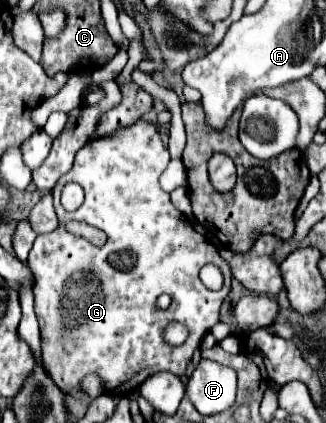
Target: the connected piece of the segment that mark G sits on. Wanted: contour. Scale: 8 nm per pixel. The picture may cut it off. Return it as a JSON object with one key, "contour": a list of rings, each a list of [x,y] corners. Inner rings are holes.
{"contour":[[[140,119],[132,127],[116,129],[112,135],[94,139],[84,145],[78,151],[70,173],[66,173],[52,189],[54,209],[60,225],[52,233],[36,237],[26,265],[36,275],[34,297],[36,317],[42,333],[42,359],[48,375],[52,375],[52,381],[68,395],[84,397],[84,393],[78,391],[78,385],[86,373],[100,375],[108,383],[108,389],[120,395],[124,395],[126,389],[136,389],[158,371],[172,371],[174,375],[182,375],[188,361],[192,359],[194,349],[200,345],[202,335],[218,323],[222,301],[230,291],[232,273],[228,263],[220,257],[218,249],[204,235],[194,231],[188,219],[172,205],[170,195],[162,191],[158,179],[168,163],[170,155],[160,139],[156,125]],[[66,183],[78,183],[86,193],[82,207],[74,213],[64,211],[60,205],[60,193]],[[70,219],[84,221],[92,227],[102,229],[108,235],[106,245],[98,249],[90,241],[68,233],[62,225]],[[206,263],[214,263],[216,267],[220,267],[224,275],[224,285],[220,291],[206,289],[198,279],[198,271]],[[162,293],[168,293],[172,297],[172,303],[166,311],[160,311],[156,307],[156,299]],[[170,321],[180,321],[190,329],[186,343],[180,347],[168,345],[162,337],[164,327]]]}

